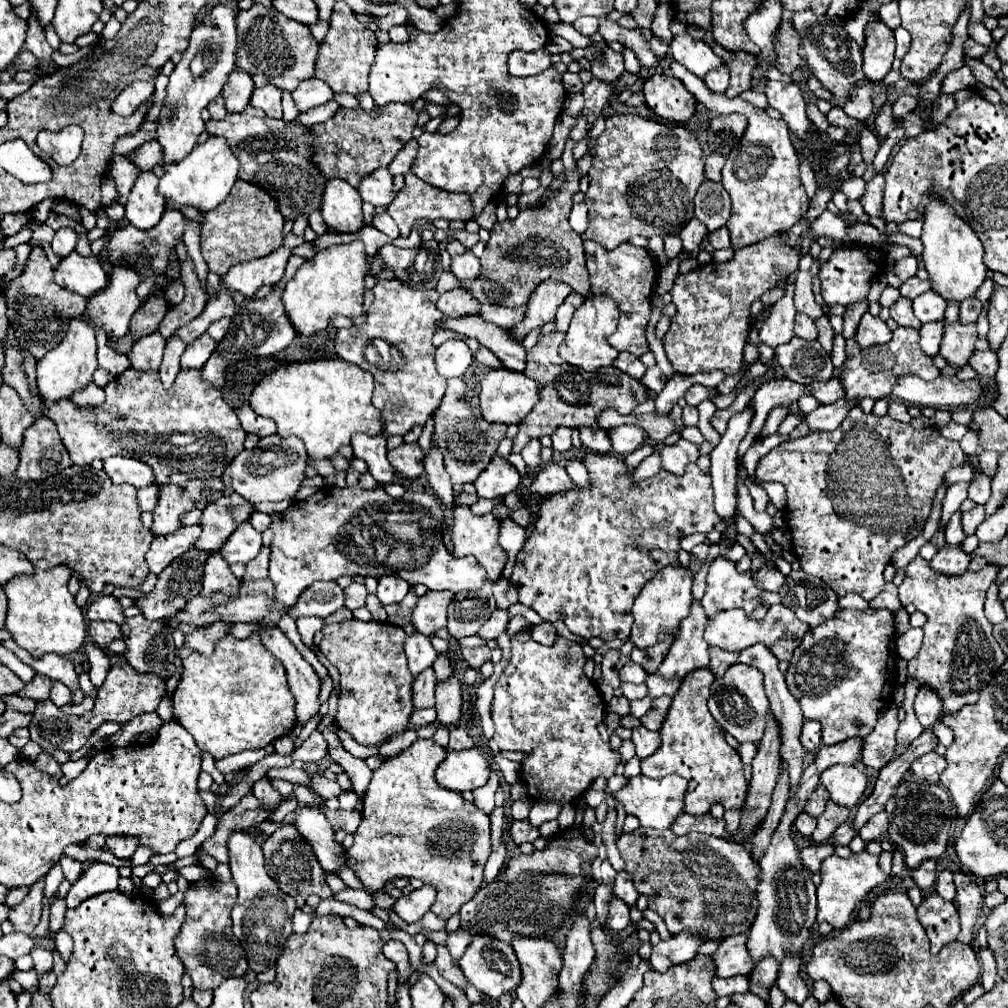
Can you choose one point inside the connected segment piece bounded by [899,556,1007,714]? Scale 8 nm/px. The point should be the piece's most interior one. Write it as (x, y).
(959, 655)

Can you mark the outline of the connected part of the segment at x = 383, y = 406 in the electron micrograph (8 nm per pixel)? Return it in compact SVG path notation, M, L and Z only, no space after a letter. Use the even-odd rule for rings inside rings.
M381 280L373 288L373 296L375 298L365 324L341 328L335 334L335 354L369 370L375 376L377 384L373 392L373 404L381 412L383 434L403 436L415 424L425 424L427 418L439 408L445 394L447 382L435 370L435 346L431 342L439 322L445 320L445 316L435 306L439 298L437 290L413 290L399 284L399 280ZM377 338L397 348L401 356L381 358L377 352L375 358L367 360L367 348L373 346L373 340Z

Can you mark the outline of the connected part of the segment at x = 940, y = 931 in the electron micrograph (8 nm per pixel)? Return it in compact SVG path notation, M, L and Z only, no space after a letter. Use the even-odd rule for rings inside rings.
M929 894L923 898L917 908L917 918L929 936L933 954L953 942L959 934L959 912L953 902L943 900L939 894Z

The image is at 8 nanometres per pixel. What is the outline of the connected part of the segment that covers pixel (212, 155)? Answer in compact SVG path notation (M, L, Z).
M209 136L207 142L197 144L189 156L181 162L169 164L165 176L159 182L159 192L167 200L167 208L179 210L183 204L189 204L201 212L219 206L231 192L239 172L239 160L231 152L227 140L219 136Z

